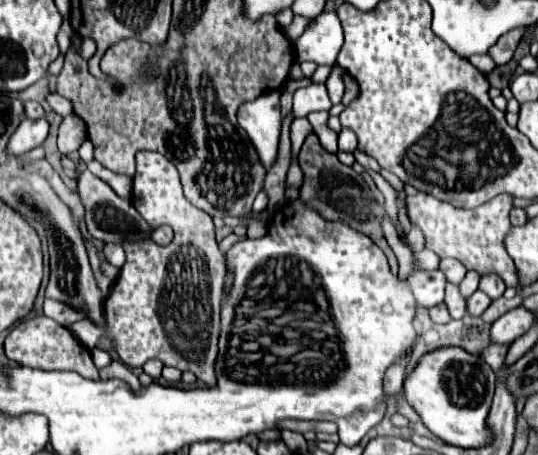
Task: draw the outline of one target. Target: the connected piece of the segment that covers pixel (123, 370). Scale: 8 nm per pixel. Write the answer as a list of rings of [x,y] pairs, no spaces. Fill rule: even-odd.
[[[115,360],[115,362],[111,362],[109,366],[105,366],[105,368],[101,368],[99,370],[99,374],[101,374],[101,380],[109,380],[109,378],[119,378],[119,380],[125,380],[133,390],[137,390],[137,388],[141,388],[141,382],[139,382],[139,378],[131,372],[131,368],[127,366],[127,364],[121,364],[119,360]]]

